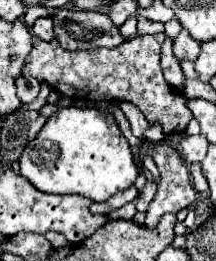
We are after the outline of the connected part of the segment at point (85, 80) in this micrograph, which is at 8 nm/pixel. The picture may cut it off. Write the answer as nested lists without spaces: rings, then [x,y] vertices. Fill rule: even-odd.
[[[166,34],[154,36],[136,36],[122,42],[114,48],[94,48],[94,50],[64,50],[58,40],[44,42],[34,38],[34,48],[26,58],[22,70],[24,76],[46,82],[58,94],[72,100],[90,100],[90,102],[132,102],[146,116],[150,124],[158,122],[164,128],[164,134],[182,134],[192,118],[186,110],[186,96],[172,88],[160,68],[160,48],[166,40]]]

